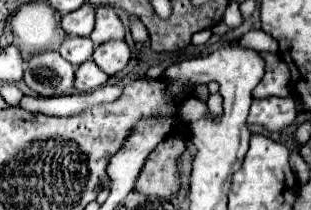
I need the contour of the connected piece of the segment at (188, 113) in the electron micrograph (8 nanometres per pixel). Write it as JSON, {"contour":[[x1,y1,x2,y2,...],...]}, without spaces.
{"contour":[[189,98,185,100,185,108,181,108,181,120,183,122,195,122,199,118,207,118,209,110,207,110,207,104,205,102,199,102,197,98]]}

